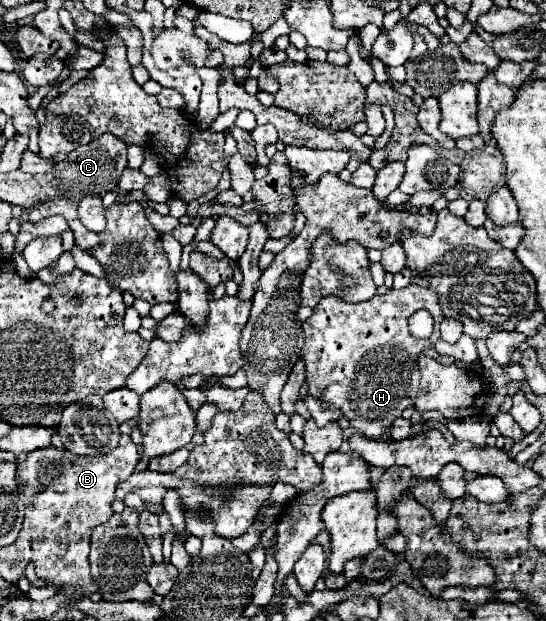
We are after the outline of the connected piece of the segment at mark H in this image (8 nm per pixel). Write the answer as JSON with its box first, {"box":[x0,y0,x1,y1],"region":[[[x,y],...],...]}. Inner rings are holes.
{"box":[301,285,441,439],"region":[[[407,285],[401,291],[389,289],[385,295],[375,295],[365,303],[341,303],[335,295],[321,299],[313,315],[303,323],[305,345],[301,359],[305,363],[307,393],[341,409],[357,433],[369,439],[383,437],[393,419],[401,417],[407,407],[413,407],[419,387],[417,357],[423,349],[437,343],[441,321],[437,293],[429,287]],[[419,309],[427,309],[435,321],[433,335],[425,341],[413,337],[407,325],[407,319]]]}

